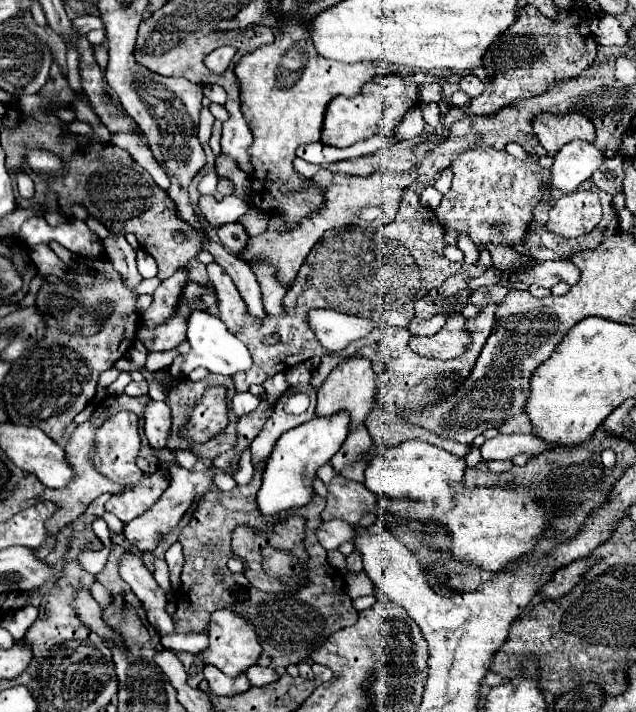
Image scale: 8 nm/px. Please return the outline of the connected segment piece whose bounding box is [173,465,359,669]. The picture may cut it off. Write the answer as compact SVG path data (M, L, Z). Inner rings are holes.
M263 465L255 467L255 475L249 485L235 485L231 491L207 491L197 509L193 511L193 517L189 525L181 531L181 545L185 555L185 567L181 573L181 587L177 591L179 597L175 597L177 613L173 615L175 633L201 633L207 629L209 617L213 609L231 609L233 613L247 619L261 641L263 653L259 655L259 665L263 667L289 667L303 663L311 659L311 651L323 645L327 637L339 629L351 627L357 621L357 609L351 603L351 597L343 589L343 575L341 571L333 569L327 563L327 551L319 547L319 541L315 537L315 531L321 523L319 513L325 507L325 499L317 493L313 493L311 501L299 509L295 509L299 515L307 517L305 521L305 551L309 555L307 563L301 565L295 555L285 555L285 559L279 559L277 563L265 563L271 577L283 577L287 581L305 581L293 591L287 593L263 593L249 585L243 573L231 573L227 567L227 561L235 557L231 549L231 537L233 529L245 519L257 519L259 509L255 505L255 491L259 489L259 477L261 477Z

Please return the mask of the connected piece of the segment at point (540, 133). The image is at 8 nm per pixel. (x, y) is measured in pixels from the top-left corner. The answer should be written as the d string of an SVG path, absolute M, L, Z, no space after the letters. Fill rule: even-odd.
M567 111L567 113L539 113L533 117L533 133L537 135L541 147L555 155L565 143L569 143L575 137L595 141L595 127L593 123L581 115L579 111Z

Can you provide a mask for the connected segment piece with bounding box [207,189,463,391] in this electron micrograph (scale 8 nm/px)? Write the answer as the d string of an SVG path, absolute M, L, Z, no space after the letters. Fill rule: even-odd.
M407 189L393 223L373 233L349 225L323 235L323 239L307 255L303 267L283 297L281 317L267 315L263 321L251 317L225 269L217 263L209 263L209 281L215 285L219 297L219 319L239 341L245 343L253 359L251 369L233 375L235 389L247 391L253 383L263 383L275 373L285 373L297 363L329 353L319 345L311 329L307 329L305 313L309 309L333 309L347 315L367 317L375 321L375 329L405 327L415 317L415 301L427 295L433 287L439 287L453 273L461 271L463 265L449 261L443 251L443 227L439 225L435 211L423 207L419 203L419 195ZM273 331L281 335L281 341L277 345L265 345L261 339Z

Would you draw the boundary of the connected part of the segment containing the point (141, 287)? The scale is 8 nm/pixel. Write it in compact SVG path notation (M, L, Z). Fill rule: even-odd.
M153 277L153 279L143 279L143 281L135 287L135 293L137 293L137 295L145 295L145 293L147 293L147 295L153 295L155 289L159 287L159 283L161 283L161 281L159 281L157 277Z

